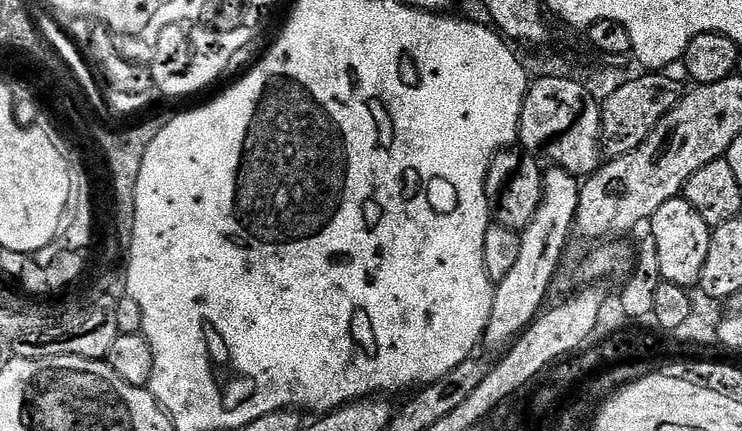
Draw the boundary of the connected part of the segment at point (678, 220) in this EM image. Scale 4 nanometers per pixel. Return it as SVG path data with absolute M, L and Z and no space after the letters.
M677 198L666 202L666 206L662 206L652 215L650 227L650 235L657 243L661 277L685 290L691 289L691 284L699 285L706 258L710 254L713 225L706 223L702 214L694 210L688 200Z

